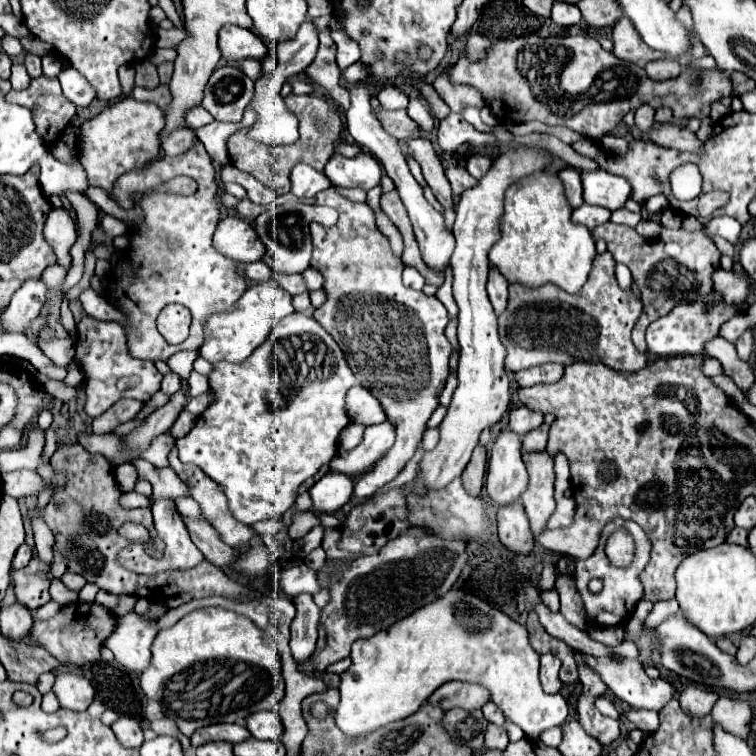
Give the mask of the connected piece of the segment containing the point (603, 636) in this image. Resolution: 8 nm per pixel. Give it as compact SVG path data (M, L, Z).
M592 627L590 637L604 643L604 645L618 645L624 641L624 629L602 629L602 627Z

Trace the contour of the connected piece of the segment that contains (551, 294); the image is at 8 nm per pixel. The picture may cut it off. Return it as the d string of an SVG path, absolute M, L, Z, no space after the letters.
M608 251L598 253L592 263L588 281L576 295L570 295L552 283L536 287L536 289L512 283L508 287L508 291L510 291L508 309L506 309L506 313L502 313L498 317L500 339L508 351L506 369L520 371L520 369L536 367L536 365L542 365L548 361L554 361L560 365L570 365L574 361L586 361L586 363L604 363L606 367L616 369L616 371L636 373L638 369L644 369L646 365L650 365L648 355L638 353L638 349L634 347L634 343L630 339L630 331L636 325L638 317L642 315L642 301L634 295L634 291L626 291L618 285L616 277L614 277L614 265L616 265L616 261L612 259L612 255Z

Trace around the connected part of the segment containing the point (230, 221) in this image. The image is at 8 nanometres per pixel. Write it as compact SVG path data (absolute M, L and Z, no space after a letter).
M224 217L214 233L214 247L234 261L252 263L266 253L254 227L240 217Z

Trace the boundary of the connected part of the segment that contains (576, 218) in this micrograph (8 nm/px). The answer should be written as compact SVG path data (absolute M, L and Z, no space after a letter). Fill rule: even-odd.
M582 205L578 209L574 209L572 213L572 221L574 223L582 223L586 225L588 229L594 229L602 223L606 223L610 219L610 211L608 209L602 209L602 207L594 207L594 205Z

